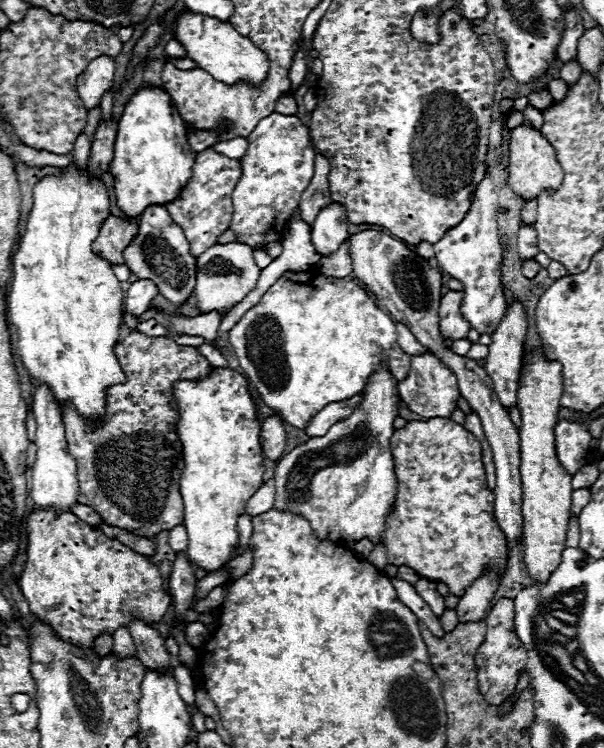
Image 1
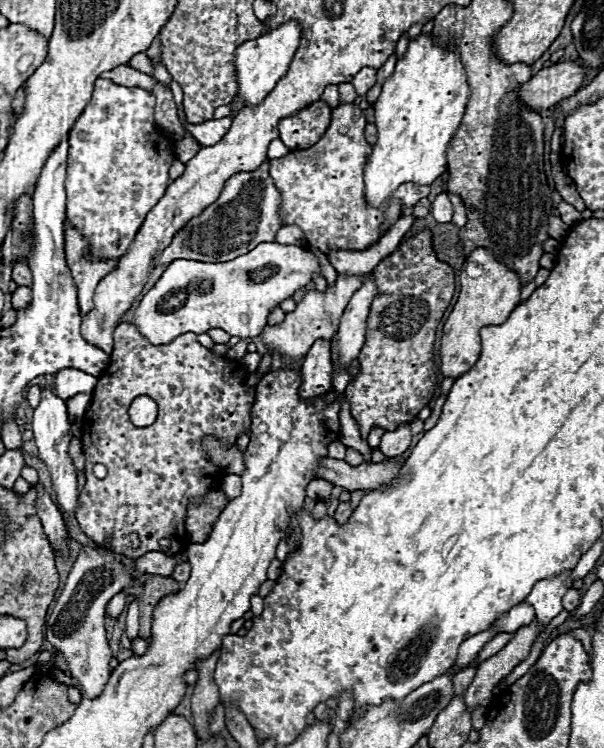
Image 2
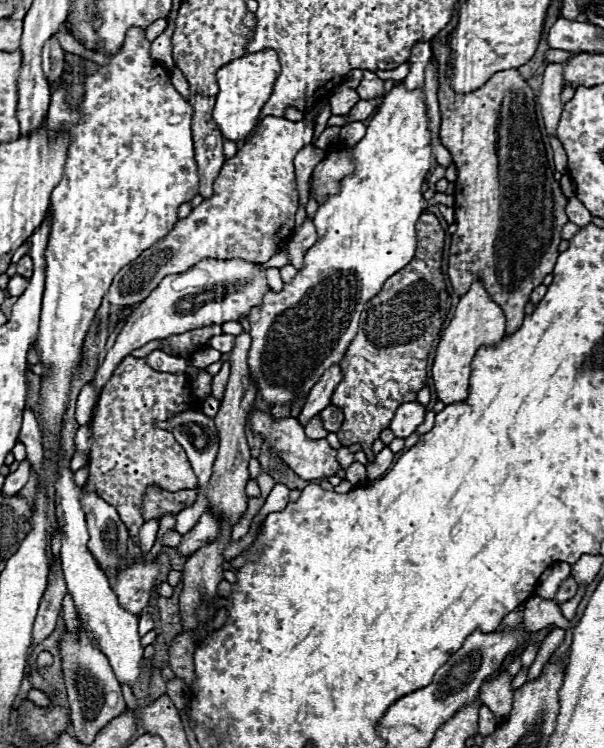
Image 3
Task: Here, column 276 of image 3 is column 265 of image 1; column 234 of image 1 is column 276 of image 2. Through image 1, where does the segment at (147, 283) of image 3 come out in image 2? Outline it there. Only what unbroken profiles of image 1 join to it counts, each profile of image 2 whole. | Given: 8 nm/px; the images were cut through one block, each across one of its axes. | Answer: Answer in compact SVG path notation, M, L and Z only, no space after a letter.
M270 158L254 172L238 172L230 176L220 192L220 198L194 216L172 242L154 256L154 268L170 264L172 260L234 260L242 252L250 252L260 242L274 242L276 232L284 226L280 218L282 196L270 176Z

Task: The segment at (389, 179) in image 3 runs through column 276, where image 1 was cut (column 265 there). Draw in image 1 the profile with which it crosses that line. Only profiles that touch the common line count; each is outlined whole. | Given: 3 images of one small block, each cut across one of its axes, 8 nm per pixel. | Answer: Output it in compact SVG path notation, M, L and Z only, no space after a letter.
M288 270L268 288L260 302L240 318L228 332L228 338L242 374L258 390L262 402L296 428L306 428L310 418L326 404L360 394L380 360L388 360L388 370L396 380L404 380L410 372L410 356L396 342L394 320L378 308L368 290L352 276L332 278L320 272Z

